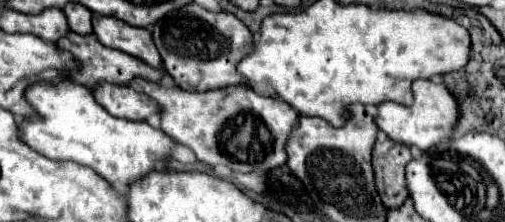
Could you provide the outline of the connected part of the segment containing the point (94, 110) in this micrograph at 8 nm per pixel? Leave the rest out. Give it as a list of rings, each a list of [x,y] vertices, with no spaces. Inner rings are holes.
[[[70,80],[68,82],[60,82],[60,84],[38,82],[38,84],[34,84],[34,86],[30,86],[26,90],[26,100],[42,116],[42,118],[32,118],[32,120],[20,120],[18,122],[20,138],[28,146],[32,146],[34,150],[38,150],[40,154],[44,154],[50,160],[58,160],[58,162],[72,160],[76,164],[88,166],[88,168],[96,170],[102,178],[112,182],[112,184],[132,186],[136,180],[140,180],[144,176],[148,176],[150,172],[154,172],[156,170],[156,162],[164,164],[172,156],[174,140],[170,136],[166,136],[162,130],[152,128],[148,122],[132,122],[132,120],[110,116],[94,100],[94,96],[88,92],[88,88],[84,88],[82,84],[76,84],[76,82],[70,82]]]

